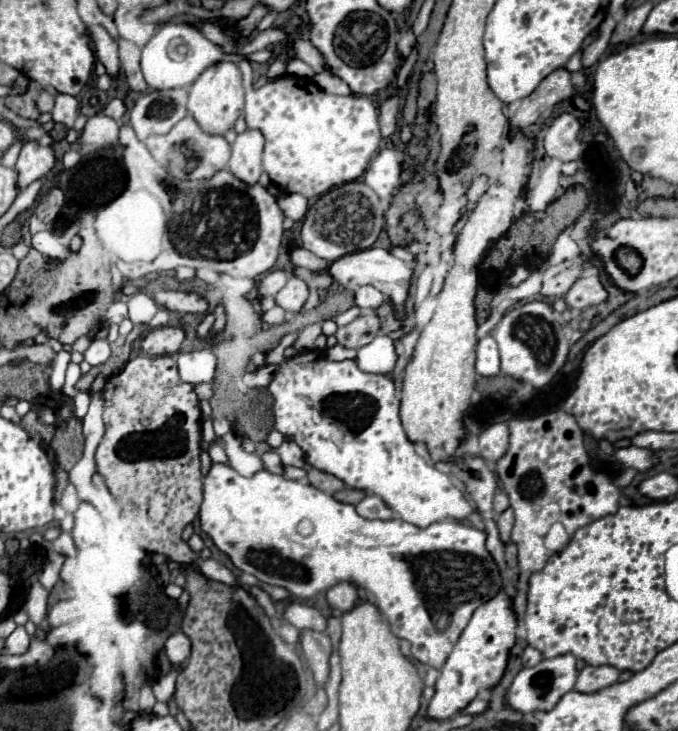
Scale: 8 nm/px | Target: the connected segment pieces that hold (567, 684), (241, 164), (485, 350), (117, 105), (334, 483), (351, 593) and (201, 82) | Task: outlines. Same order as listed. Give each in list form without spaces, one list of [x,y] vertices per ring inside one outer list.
[[[564,654],[564,656],[556,656],[550,660],[542,660],[540,664],[536,664],[534,668],[522,668],[518,672],[518,676],[512,680],[510,688],[508,688],[508,706],[516,712],[522,714],[534,714],[534,712],[548,712],[552,710],[558,700],[570,692],[576,684],[576,658],[572,654]]]
[[[246,130],[238,134],[232,144],[232,156],[228,162],[228,170],[244,184],[256,184],[262,174],[262,148],[264,136],[258,130]]]
[[[484,336],[478,342],[476,372],[480,376],[496,376],[496,374],[500,374],[500,356],[498,356],[498,348],[496,348],[496,340],[492,336]]]
[[[114,98],[114,100],[104,108],[104,116],[110,116],[110,118],[114,118],[114,120],[122,120],[122,118],[124,118],[124,112],[126,112],[124,102],[118,100],[118,98]]]
[[[310,468],[308,480],[310,480],[312,486],[316,486],[318,490],[328,492],[328,494],[334,494],[334,492],[338,492],[338,490],[344,488],[344,482],[342,482],[342,480],[338,480],[336,476],[332,476],[332,474],[328,474],[328,472],[320,472],[320,470],[316,470],[316,468]]]
[[[340,582],[334,588],[330,588],[326,592],[326,600],[328,600],[328,604],[332,608],[336,608],[340,612],[348,612],[348,610],[352,610],[360,602],[358,600],[358,590],[350,582]]]
[[[232,62],[212,64],[200,74],[200,78],[188,90],[188,112],[208,134],[226,134],[228,130],[232,130],[234,122],[242,114],[242,108],[244,108],[242,76],[238,66]]]

